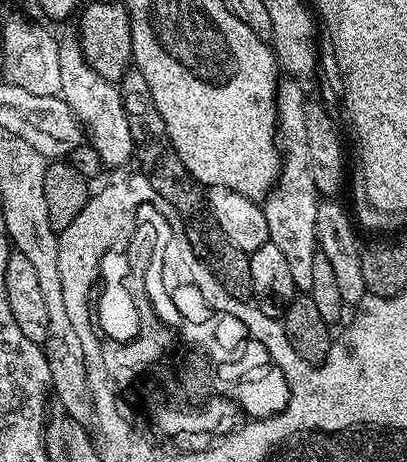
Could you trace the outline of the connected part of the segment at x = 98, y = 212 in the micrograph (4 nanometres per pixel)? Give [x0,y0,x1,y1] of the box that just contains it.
[58,174,159,333]

